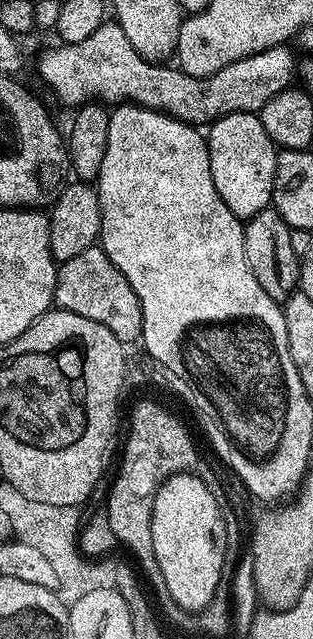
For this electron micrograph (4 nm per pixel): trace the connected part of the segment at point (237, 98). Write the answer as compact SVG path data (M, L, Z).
M106 20L99 28L95 28L95 32L91 32L91 36L87 36L87 40L67 42L54 50L45 50L37 70L42 80L49 85L50 92L65 106L80 108L96 102L146 106L149 110L158 110L161 114L169 114L181 122L187 122L190 126L205 128L235 112L257 114L267 100L271 100L271 96L290 89L295 82L295 57L289 49L288 45L267 48L263 52L255 52L255 56L235 60L211 76L200 78L183 72L173 64L147 61L139 52L135 52L135 48L131 48L131 40L127 40L127 32L123 32L121 25L115 20Z

